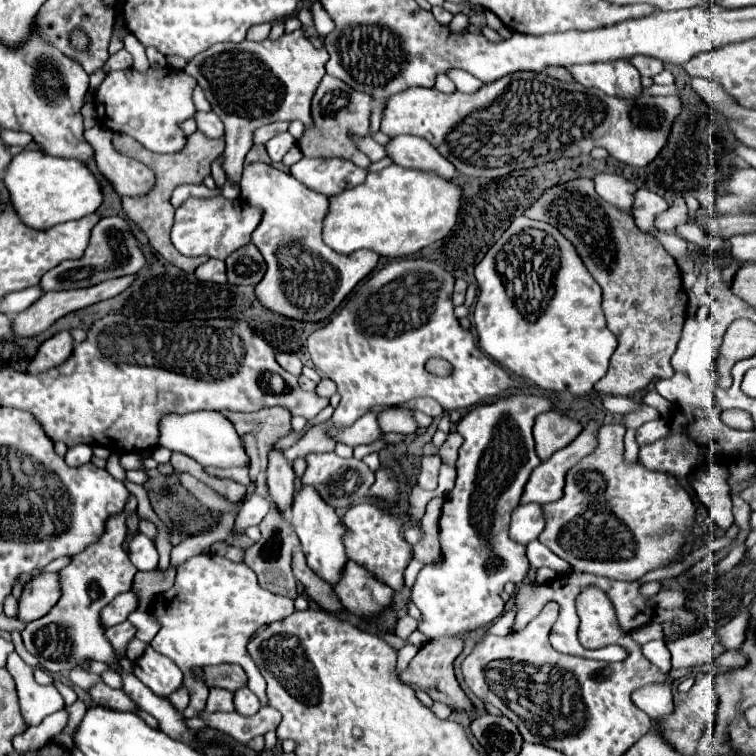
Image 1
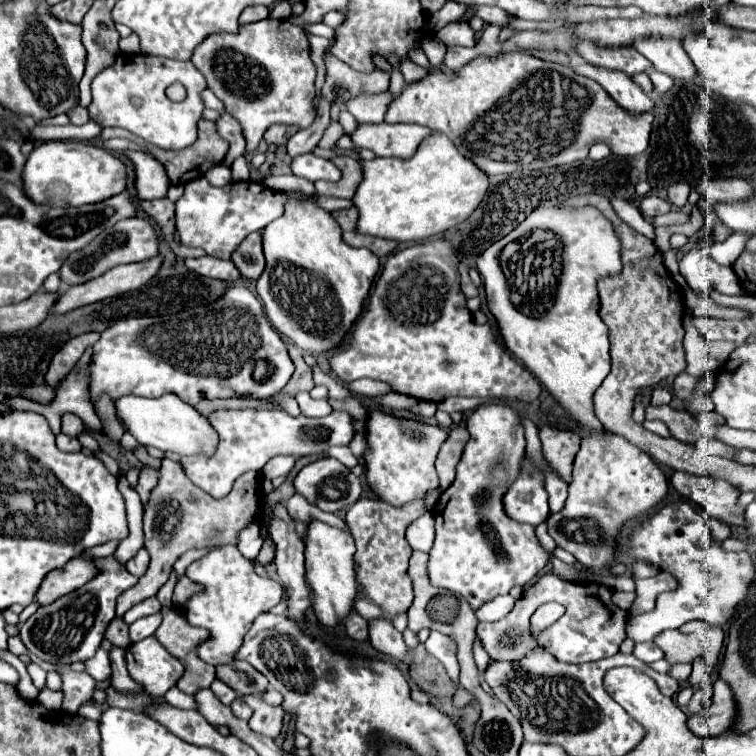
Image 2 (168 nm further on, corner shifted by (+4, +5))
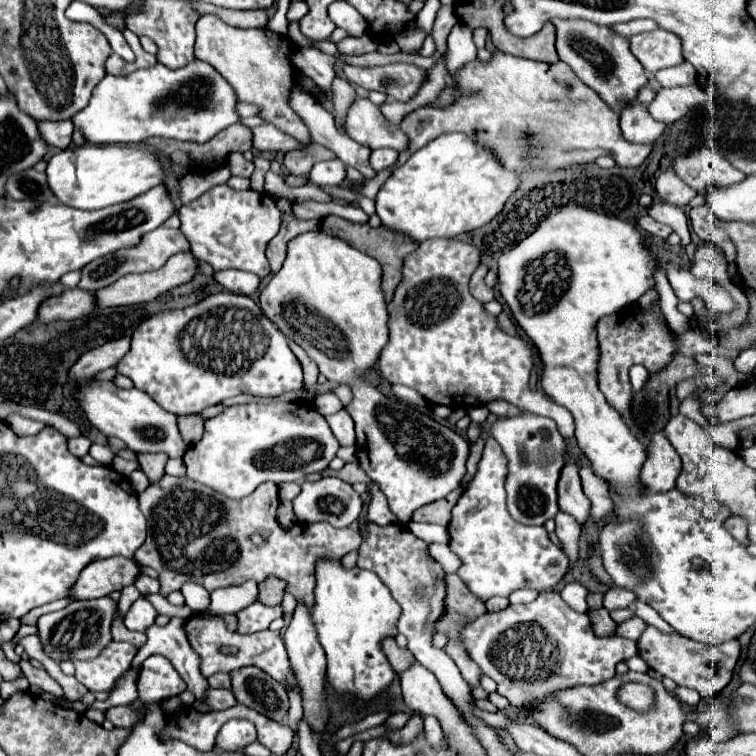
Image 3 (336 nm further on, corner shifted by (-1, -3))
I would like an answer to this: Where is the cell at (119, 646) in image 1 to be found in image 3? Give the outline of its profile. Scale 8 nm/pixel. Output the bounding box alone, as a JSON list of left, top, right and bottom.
[125,597,159,633]

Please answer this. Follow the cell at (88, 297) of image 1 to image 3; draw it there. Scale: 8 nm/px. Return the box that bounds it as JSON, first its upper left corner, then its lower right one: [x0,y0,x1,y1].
[95,253,197,307]

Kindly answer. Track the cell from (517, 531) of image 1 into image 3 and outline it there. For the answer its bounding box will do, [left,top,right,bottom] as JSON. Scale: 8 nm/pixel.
[491,413,565,525]

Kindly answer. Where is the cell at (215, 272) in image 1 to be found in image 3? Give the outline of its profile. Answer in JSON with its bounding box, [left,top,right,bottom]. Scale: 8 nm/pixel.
[213,269,259,295]

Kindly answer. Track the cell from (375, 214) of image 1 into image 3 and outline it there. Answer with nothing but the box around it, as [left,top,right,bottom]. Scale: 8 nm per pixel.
[375,133,517,243]

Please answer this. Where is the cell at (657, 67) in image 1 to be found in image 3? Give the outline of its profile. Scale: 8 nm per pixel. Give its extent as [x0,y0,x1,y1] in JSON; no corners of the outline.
[553,21,649,111]

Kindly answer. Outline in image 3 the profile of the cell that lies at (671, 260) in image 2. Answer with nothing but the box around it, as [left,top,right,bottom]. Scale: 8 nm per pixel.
[649,203,691,248]

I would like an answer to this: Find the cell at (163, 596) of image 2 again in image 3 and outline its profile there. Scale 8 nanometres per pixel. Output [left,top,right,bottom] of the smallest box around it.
[133,617,213,713]

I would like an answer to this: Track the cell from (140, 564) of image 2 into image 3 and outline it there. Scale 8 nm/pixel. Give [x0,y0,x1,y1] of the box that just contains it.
[135,575,159,595]

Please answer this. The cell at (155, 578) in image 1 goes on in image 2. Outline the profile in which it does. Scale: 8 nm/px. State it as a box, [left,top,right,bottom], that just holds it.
[174,577,196,605]

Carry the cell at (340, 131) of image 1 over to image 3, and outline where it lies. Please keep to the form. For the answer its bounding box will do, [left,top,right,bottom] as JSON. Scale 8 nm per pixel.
[345,63,425,101]

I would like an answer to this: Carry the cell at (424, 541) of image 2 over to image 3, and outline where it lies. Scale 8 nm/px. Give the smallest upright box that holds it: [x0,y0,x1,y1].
[429,543,459,573]

